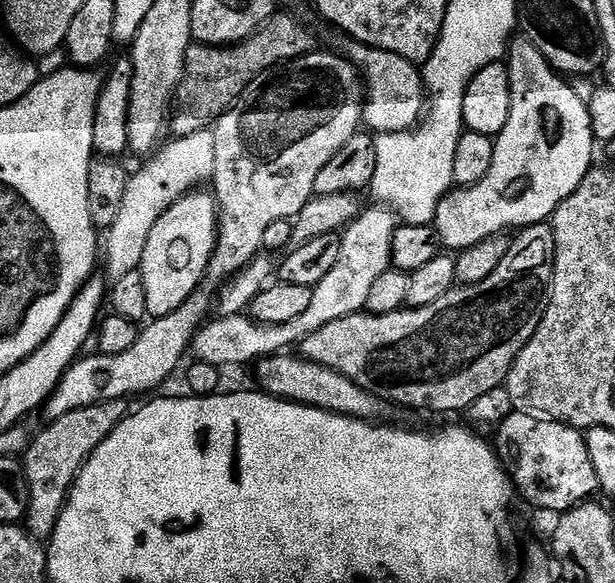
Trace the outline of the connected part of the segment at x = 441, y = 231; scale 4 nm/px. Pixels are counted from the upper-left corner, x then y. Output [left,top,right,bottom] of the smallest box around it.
[433,39,597,251]

